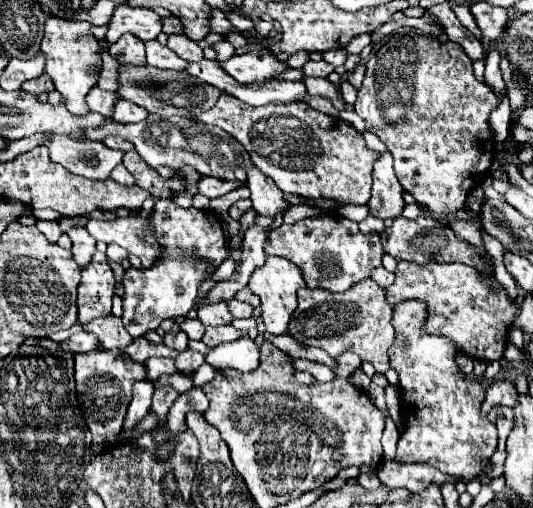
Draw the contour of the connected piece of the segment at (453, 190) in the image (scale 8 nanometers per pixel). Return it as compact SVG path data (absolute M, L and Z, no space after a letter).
M401 28L391 34L389 40L385 40L385 44L371 54L363 86L355 102L355 112L365 120L367 130L377 134L389 150L383 152L373 166L373 196L369 200L371 216L379 216L383 220L401 216L405 206L401 198L403 188L437 218L465 208L465 196L483 182L493 162L495 136L489 128L489 114L497 106L499 98L475 78L473 60L457 42L441 42L437 36L419 34L415 28Z

